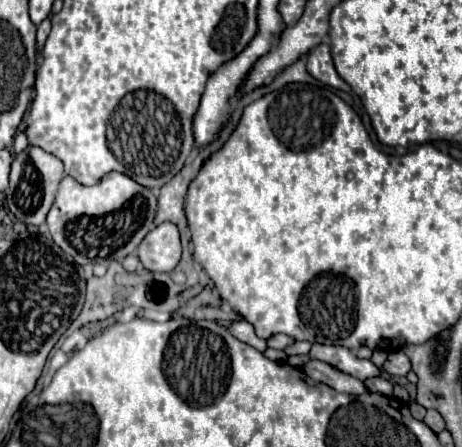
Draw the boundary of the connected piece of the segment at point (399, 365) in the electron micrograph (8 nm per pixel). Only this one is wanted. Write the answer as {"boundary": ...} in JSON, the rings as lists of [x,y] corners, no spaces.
{"boundary":[[[394,351],[384,361],[384,367],[382,369],[386,373],[390,373],[390,375],[406,375],[412,369],[412,365],[410,365],[410,359],[406,357],[404,351]]]}

